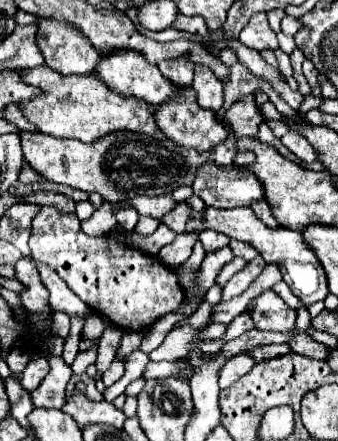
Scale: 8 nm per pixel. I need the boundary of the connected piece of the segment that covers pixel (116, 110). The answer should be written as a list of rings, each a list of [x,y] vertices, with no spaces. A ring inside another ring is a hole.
[[[47,65],[23,69],[19,71],[19,75],[23,83],[41,89],[41,95],[19,101],[17,105],[21,107],[23,115],[47,135],[93,143],[95,139],[99,139],[99,135],[107,135],[111,131],[139,131],[155,139],[165,139],[163,131],[159,131],[157,123],[153,121],[153,107],[149,107],[147,103],[139,103],[137,99],[123,99],[95,75],[63,77]]]

